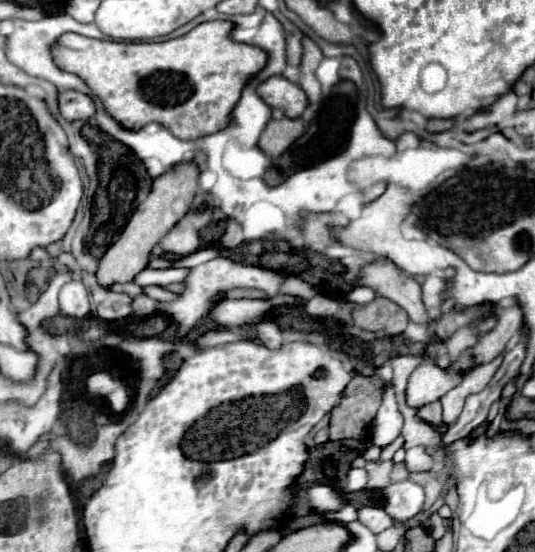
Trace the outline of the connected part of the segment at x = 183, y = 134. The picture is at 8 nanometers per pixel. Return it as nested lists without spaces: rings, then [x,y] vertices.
[[[207,21],[177,39],[161,43],[115,43],[65,33],[57,39],[57,43],[53,43],[53,61],[61,67],[61,71],[79,75],[103,101],[105,111],[123,127],[141,129],[143,125],[155,121],[165,125],[179,139],[199,139],[227,125],[229,113],[235,107],[243,85],[267,63],[267,55],[259,47],[231,41],[231,29],[233,25],[229,21]]]

